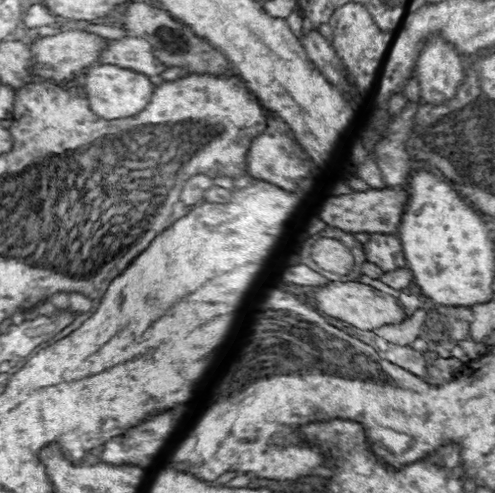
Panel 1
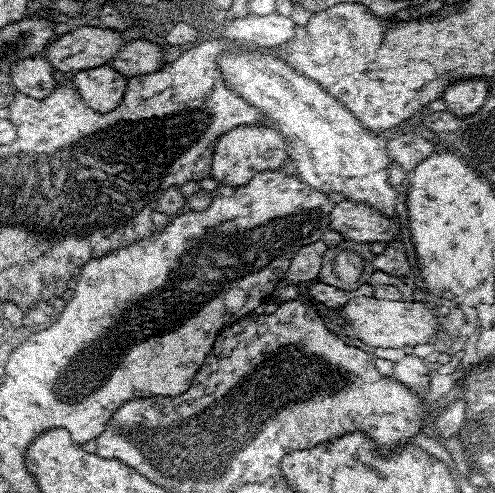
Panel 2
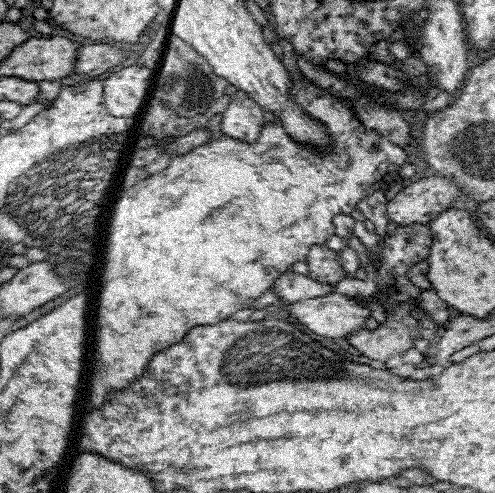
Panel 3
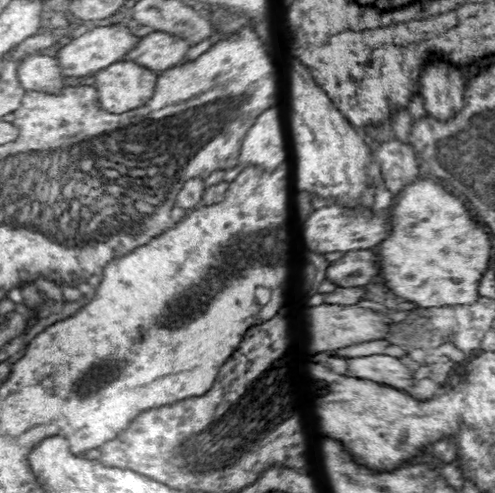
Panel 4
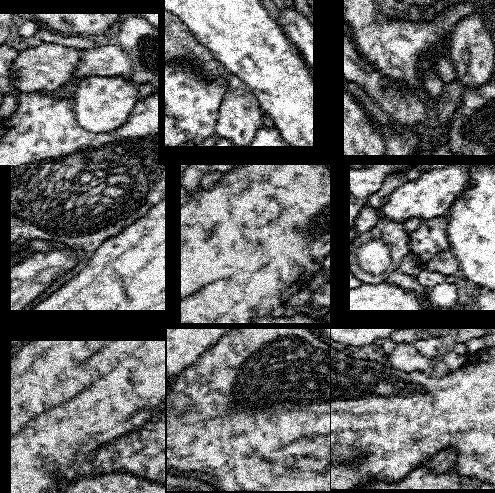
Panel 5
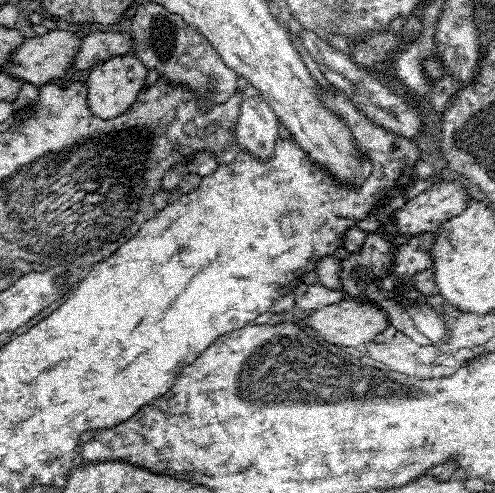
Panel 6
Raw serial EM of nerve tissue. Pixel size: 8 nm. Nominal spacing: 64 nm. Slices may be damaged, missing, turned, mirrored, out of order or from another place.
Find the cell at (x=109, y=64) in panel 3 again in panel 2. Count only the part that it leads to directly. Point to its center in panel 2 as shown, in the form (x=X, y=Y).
(x=138, y=58)

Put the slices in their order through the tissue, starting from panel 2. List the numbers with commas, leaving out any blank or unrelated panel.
2, 4, 1, 5, 6, 3

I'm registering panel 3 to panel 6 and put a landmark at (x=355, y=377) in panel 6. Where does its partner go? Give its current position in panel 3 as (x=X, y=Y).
(x=345, y=368)

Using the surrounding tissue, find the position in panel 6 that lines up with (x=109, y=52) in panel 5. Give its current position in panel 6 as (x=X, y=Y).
(x=120, y=35)

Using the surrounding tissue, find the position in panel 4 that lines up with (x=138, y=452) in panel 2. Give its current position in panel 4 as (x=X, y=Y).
(x=151, y=460)

